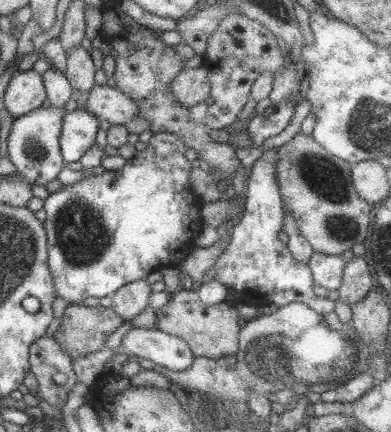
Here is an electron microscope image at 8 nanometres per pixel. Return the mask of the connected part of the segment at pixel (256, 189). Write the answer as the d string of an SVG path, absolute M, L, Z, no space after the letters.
M278 147L263 150L260 156L252 163L249 176L245 179L246 194L244 201L243 215L232 226L230 241L227 242L223 253L218 256L214 263L214 279L221 282L227 289L234 289L236 294L256 294L264 298L264 302L281 307L288 303L303 302L320 315L334 312L334 297L319 298L312 291L313 278L311 270L306 263L298 262L290 254L288 247L278 239L278 232L281 230L283 219L283 200L279 191L278 183L275 180L275 164L278 156Z

